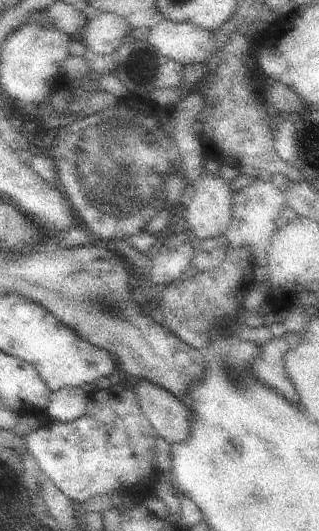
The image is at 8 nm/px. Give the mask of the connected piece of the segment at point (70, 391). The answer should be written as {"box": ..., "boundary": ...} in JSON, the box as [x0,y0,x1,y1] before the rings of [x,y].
{"box":[45,386,90,422],"boundary":[[[66,386],[52,392],[45,413],[52,421],[71,422],[87,414],[90,396],[76,386]]]}

